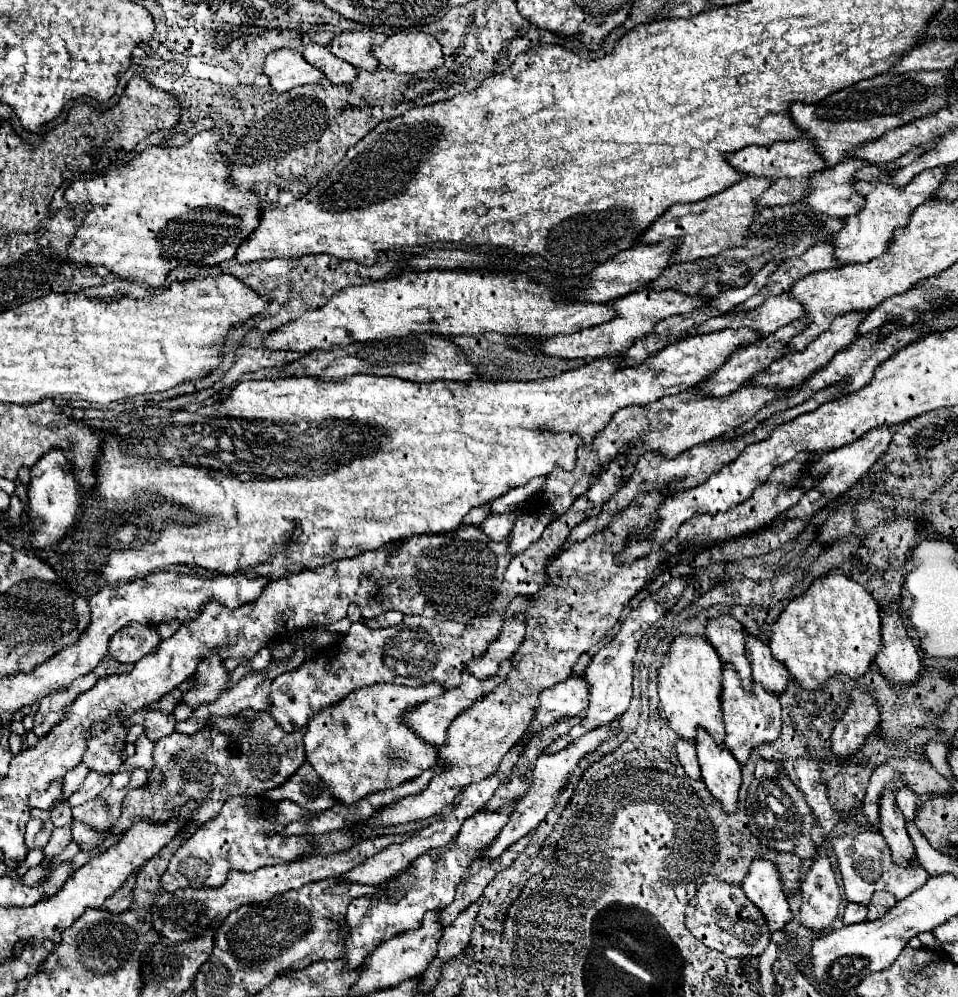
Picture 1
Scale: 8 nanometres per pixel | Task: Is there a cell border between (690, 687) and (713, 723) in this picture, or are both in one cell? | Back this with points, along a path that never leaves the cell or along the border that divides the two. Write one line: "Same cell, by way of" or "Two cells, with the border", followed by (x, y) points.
Same cell, by way of (702, 703)

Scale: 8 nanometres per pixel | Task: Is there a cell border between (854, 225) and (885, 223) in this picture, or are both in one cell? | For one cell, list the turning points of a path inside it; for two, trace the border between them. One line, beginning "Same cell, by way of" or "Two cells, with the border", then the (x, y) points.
Same cell, by way of (855, 237), (868, 229)

